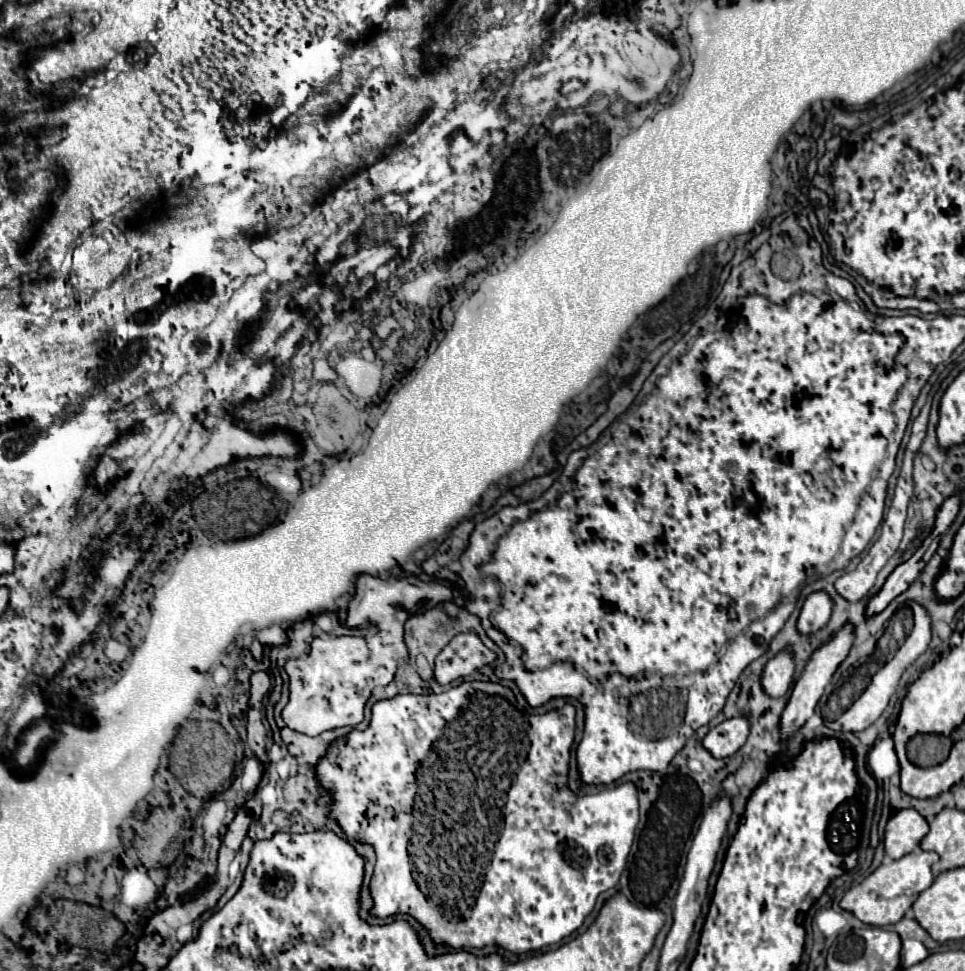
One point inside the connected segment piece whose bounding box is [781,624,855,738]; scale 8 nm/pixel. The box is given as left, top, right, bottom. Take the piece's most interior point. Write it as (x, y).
(824, 661)

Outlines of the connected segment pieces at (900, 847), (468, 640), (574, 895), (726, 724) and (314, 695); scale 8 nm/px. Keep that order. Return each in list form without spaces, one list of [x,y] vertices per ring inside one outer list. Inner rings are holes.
[[[905,808],[905,810],[897,810],[885,828],[885,852],[891,858],[901,858],[909,852],[913,852],[923,836],[929,832],[929,824],[927,820],[915,810],[915,808]]]
[[[457,634],[435,660],[435,678],[439,684],[451,684],[495,660],[477,634]]]
[[[475,680],[475,682],[461,682],[459,686],[453,686],[441,694],[429,694],[429,696],[397,694],[393,698],[379,700],[371,708],[371,722],[365,730],[361,732],[351,730],[347,734],[347,740],[337,738],[329,748],[329,752],[321,758],[321,764],[317,764],[317,782],[321,788],[325,788],[331,794],[331,800],[327,800],[327,818],[335,820],[349,838],[357,842],[367,842],[375,850],[377,862],[369,884],[369,894],[373,900],[371,914],[377,918],[411,914],[427,930],[429,938],[435,944],[443,944],[453,950],[461,950],[461,948],[481,950],[485,946],[497,946],[513,954],[525,954],[549,944],[557,944],[563,938],[571,936],[575,930],[579,930],[585,918],[593,912],[599,894],[613,888],[621,878],[625,860],[629,856],[629,848],[635,838],[635,826],[639,822],[639,802],[637,802],[637,786],[633,782],[625,782],[615,788],[607,788],[603,792],[585,794],[585,796],[569,790],[567,778],[569,778],[571,744],[575,738],[575,714],[577,710],[571,704],[549,710],[545,714],[529,714],[527,710],[519,708],[519,702],[511,688],[499,682]],[[447,790],[461,790],[459,802],[463,802],[457,810],[459,820],[451,824],[451,828],[447,824]],[[467,798],[469,800],[475,798],[477,810],[475,810],[475,818],[465,822],[461,820],[461,814],[465,812]]]
[[[735,716],[727,718],[715,728],[707,732],[703,738],[703,746],[715,756],[715,758],[727,758],[735,754],[749,736],[749,718],[747,716]]]
[[[393,626],[393,630],[379,632],[369,638],[355,638],[355,636],[317,636],[311,642],[311,652],[303,658],[287,660],[285,670],[289,674],[289,704],[283,710],[283,722],[301,734],[319,736],[325,730],[341,728],[341,726],[357,726],[363,720],[365,702],[371,696],[375,686],[387,686],[397,670],[397,662],[407,652],[403,642],[403,626]]]

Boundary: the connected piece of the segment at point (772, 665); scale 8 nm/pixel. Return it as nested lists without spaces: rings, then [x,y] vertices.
[[[783,648],[777,652],[765,666],[761,684],[769,696],[783,696],[791,682],[793,682],[793,672],[795,672],[795,658],[791,648]]]

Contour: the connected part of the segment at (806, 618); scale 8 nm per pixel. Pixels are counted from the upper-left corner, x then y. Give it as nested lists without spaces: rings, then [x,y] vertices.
[[[825,590],[809,594],[805,604],[803,604],[799,622],[797,622],[799,630],[803,634],[817,632],[819,628],[823,628],[829,622],[831,610],[833,610],[833,600],[831,600],[831,596]]]

